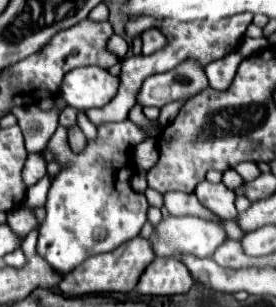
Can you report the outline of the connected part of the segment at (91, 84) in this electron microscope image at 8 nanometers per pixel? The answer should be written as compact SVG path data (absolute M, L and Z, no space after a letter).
M85 66L65 74L59 96L73 108L87 110L107 104L119 86L119 78L111 76L105 68Z

